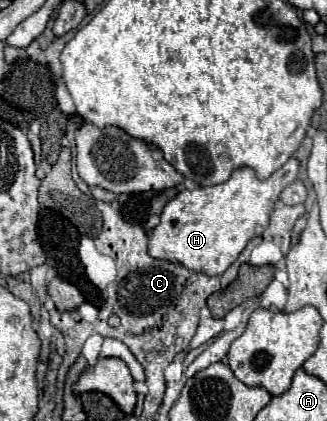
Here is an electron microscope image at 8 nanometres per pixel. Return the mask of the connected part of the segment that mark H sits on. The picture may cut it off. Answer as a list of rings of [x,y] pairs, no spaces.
[[[291,157],[265,181],[257,179],[253,169],[241,167],[233,171],[225,183],[179,191],[177,197],[165,205],[159,223],[149,231],[149,255],[153,259],[181,263],[185,269],[211,277],[223,275],[247,243],[267,229],[273,205],[277,203],[279,193],[297,179],[297,169],[299,163]]]

